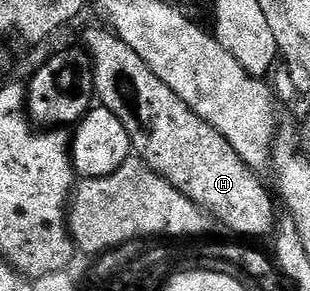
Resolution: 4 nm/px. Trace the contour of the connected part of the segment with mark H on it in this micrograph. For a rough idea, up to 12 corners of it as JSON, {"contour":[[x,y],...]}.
{"contour":[[109,30],[83,41],[132,154],[212,220],[268,237],[275,201]]}

